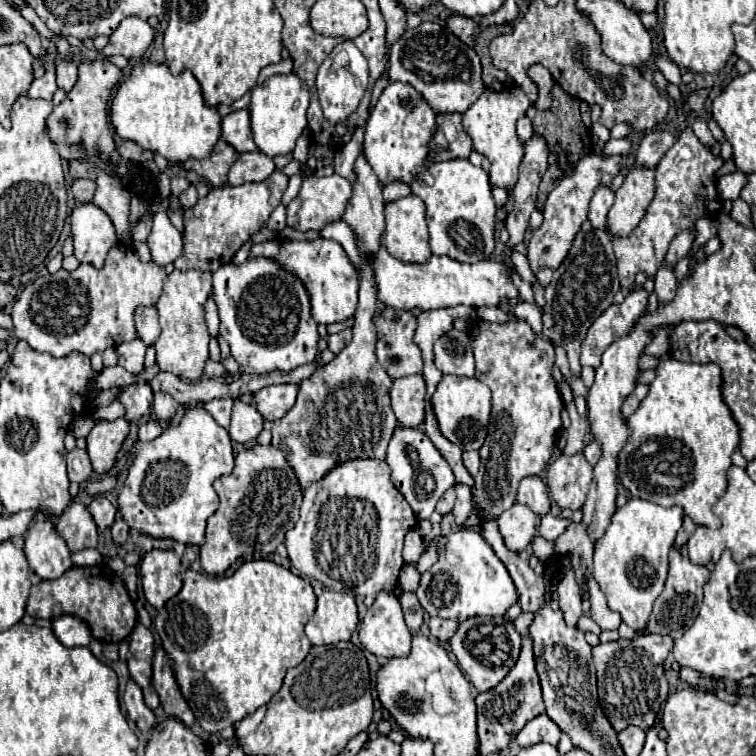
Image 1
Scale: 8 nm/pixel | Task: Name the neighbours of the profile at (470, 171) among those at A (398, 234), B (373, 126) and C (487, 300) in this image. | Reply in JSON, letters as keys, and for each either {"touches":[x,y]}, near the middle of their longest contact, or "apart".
{"A":{"touches":[425,220]},"B":{"touches":[421,173]},"C":{"touches":[459,260]}}

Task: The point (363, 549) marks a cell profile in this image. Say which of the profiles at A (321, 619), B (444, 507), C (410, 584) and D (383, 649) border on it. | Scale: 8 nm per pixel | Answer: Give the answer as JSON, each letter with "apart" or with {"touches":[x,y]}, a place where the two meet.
{"A":{"touches":[341,592]},"B":"apart","C":{"touches":[399,573]},"D":{"touches":[377,595]}}

